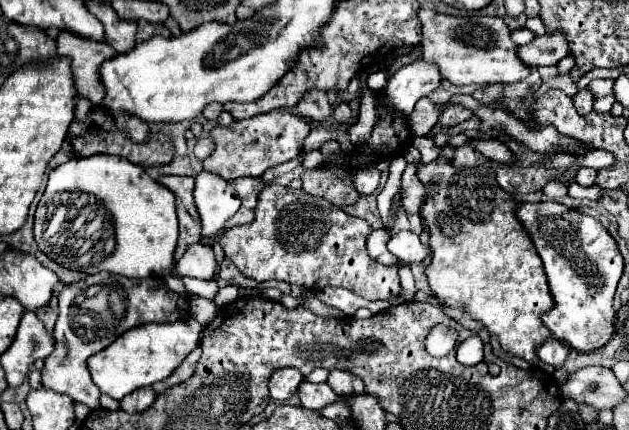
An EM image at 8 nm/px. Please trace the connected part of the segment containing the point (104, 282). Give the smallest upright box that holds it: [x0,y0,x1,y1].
[41,273,189,411]

